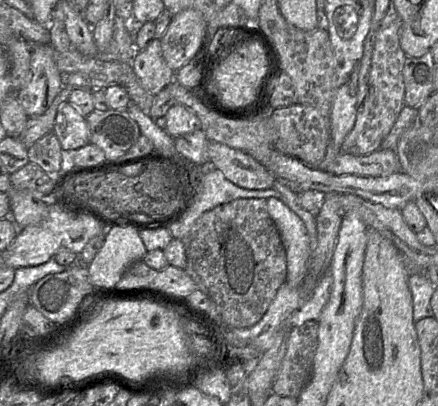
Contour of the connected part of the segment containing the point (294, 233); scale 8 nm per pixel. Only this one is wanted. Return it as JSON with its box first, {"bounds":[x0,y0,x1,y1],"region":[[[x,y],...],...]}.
{"bounds":[267,198,312,289],"region":[[[268,198],[267,209],[285,249],[286,282],[298,289],[308,271],[312,254],[311,237],[302,219],[281,200]]]}

